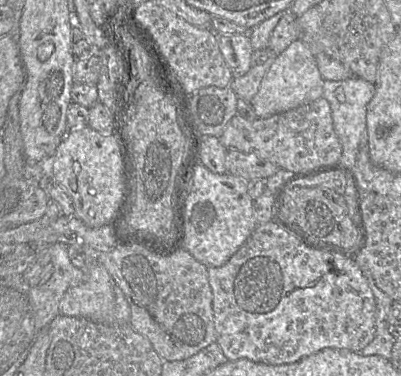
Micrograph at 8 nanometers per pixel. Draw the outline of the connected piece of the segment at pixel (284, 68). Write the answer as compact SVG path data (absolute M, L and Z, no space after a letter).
M301 38L293 41L276 59L264 75L257 93L250 101L258 118L275 114L311 103L323 95L323 79L318 70L310 47Z

